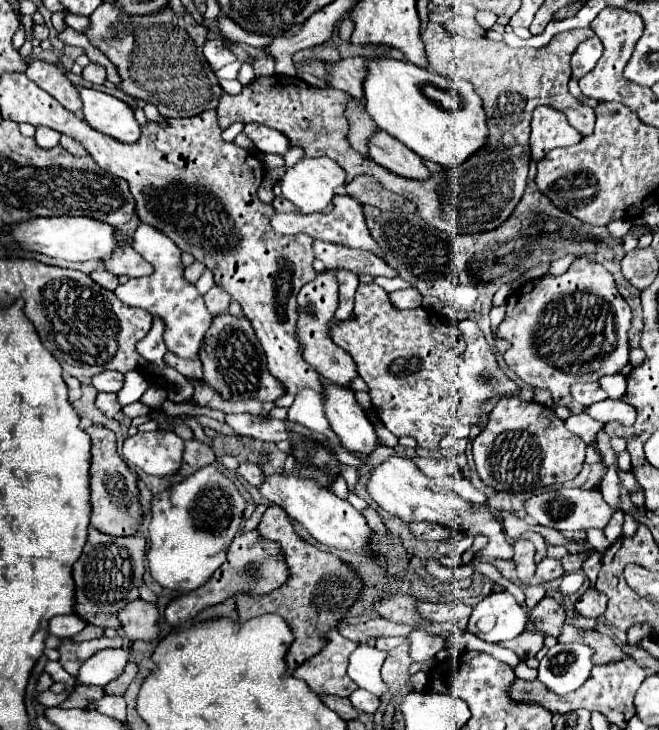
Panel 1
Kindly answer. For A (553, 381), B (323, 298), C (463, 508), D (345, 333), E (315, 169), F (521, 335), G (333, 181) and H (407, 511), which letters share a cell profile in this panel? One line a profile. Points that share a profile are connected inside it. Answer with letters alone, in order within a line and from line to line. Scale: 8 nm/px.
A F
B
C H
D
E G

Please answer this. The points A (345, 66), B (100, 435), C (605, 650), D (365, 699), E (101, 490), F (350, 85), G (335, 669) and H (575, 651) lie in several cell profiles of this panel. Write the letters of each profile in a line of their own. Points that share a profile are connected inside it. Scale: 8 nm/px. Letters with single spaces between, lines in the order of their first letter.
A F
B E
C
D
G
H

